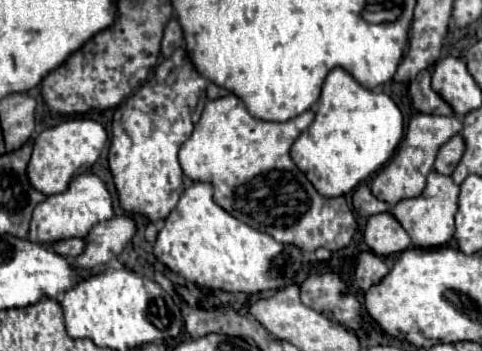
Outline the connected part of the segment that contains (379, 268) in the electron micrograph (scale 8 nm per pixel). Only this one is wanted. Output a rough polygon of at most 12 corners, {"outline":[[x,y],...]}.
{"outline":[[372,253],[356,255],[354,277],[368,291],[388,273],[384,261]]}

